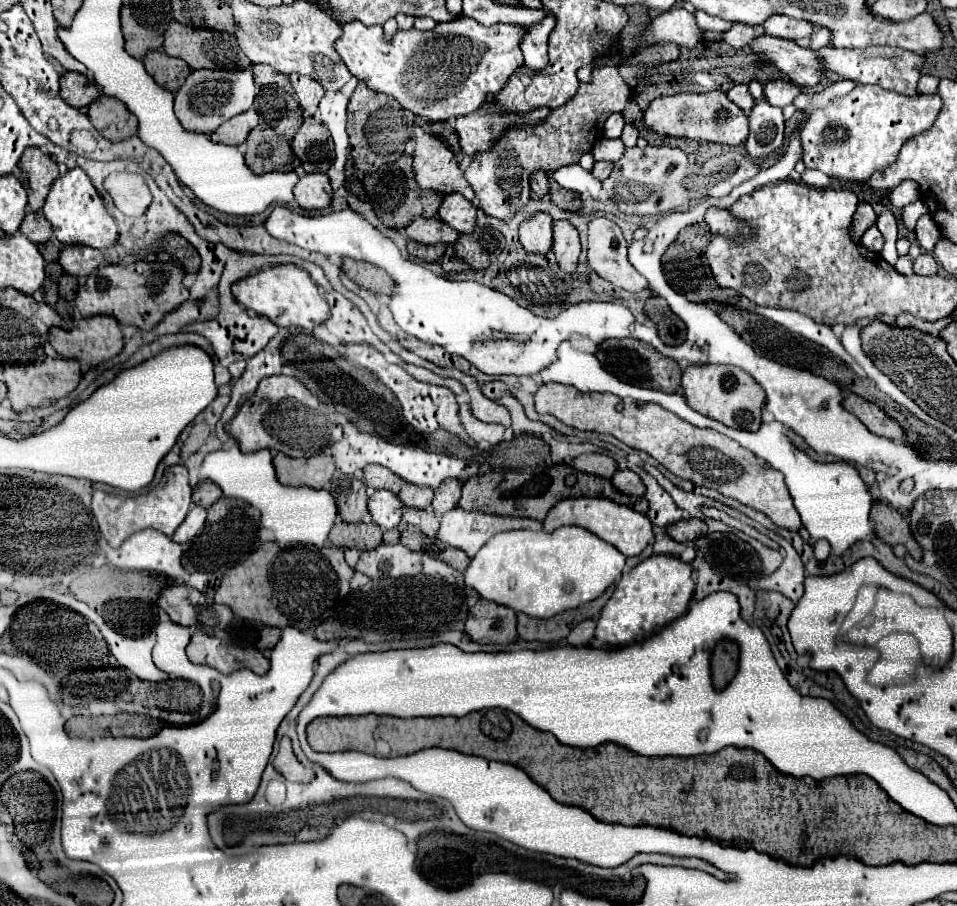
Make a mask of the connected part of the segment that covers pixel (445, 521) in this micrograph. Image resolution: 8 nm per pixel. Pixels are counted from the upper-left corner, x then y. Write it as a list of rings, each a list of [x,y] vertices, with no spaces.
[[[455,507],[441,517],[441,529],[437,533],[437,539],[441,539],[447,545],[463,549],[469,557],[475,557],[475,553],[495,533],[511,529],[539,531],[541,523],[527,517],[499,517],[499,515],[475,513]]]

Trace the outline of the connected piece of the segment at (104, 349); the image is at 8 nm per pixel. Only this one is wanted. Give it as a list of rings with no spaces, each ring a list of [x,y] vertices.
[[[95,315],[79,321],[79,327],[69,331],[51,327],[49,343],[63,357],[77,357],[79,361],[95,367],[111,359],[123,349],[123,335],[119,323],[109,315]]]

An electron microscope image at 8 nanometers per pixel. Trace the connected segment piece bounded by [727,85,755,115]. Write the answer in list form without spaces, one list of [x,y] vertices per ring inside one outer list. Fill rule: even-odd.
[[[735,85],[727,95],[729,95],[729,99],[731,99],[735,105],[739,105],[747,115],[751,113],[751,109],[753,109],[753,105],[755,105],[755,99],[753,99],[753,95],[749,93],[749,87],[747,87],[747,85]]]

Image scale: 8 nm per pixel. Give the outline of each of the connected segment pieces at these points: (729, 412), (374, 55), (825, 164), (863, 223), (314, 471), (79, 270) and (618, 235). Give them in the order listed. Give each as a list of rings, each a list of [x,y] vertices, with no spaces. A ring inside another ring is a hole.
[[[689,365],[683,371],[681,387],[691,409],[735,429],[745,431],[759,429],[765,393],[763,387],[749,373],[743,373],[743,369],[733,365]]]
[[[457,17],[449,23],[437,23],[437,27],[433,27],[431,31],[397,31],[391,41],[385,39],[383,29],[379,25],[367,27],[359,21],[351,21],[341,23],[341,29],[343,35],[335,41],[335,49],[345,61],[347,69],[359,81],[365,81],[369,89],[395,97],[405,109],[431,121],[445,121],[449,117],[473,113],[485,103],[485,99],[495,97],[495,93],[499,93],[499,89],[503,89],[503,85],[509,81],[511,73],[515,73],[515,69],[523,65],[519,43],[527,33],[527,29],[521,25],[495,23],[487,27],[469,17]]]
[[[857,85],[849,95],[835,99],[829,105],[815,109],[809,115],[803,129],[799,131],[801,147],[803,147],[801,159],[807,169],[823,171],[825,175],[835,177],[835,179],[865,183],[867,179],[871,179],[873,173],[879,173],[879,171],[887,169],[891,163],[895,163],[901,145],[907,139],[927,131],[933,125],[939,109],[941,109],[939,95],[921,95],[919,93],[915,97],[907,97],[907,95],[901,95],[895,91],[885,91],[879,85]]]
[[[861,201],[859,207],[857,207],[857,213],[855,213],[855,223],[853,223],[853,225],[857,225],[857,227],[853,227],[853,229],[855,229],[855,239],[859,241],[859,237],[861,237],[871,225],[876,223],[876,220],[877,215],[875,211],[873,211],[873,207],[871,207],[869,203]]]
[[[277,453],[273,463],[279,481],[285,485],[307,485],[313,489],[323,489],[335,473],[335,463],[329,453],[319,453],[309,459],[295,459]]]
[[[63,245],[59,251],[61,267],[75,277],[91,275],[103,261],[103,253],[99,249],[91,249],[87,245]]]
[[[597,217],[589,223],[587,261],[597,275],[617,287],[633,293],[647,287],[645,277],[641,277],[627,261],[627,241],[621,229],[609,219]]]

